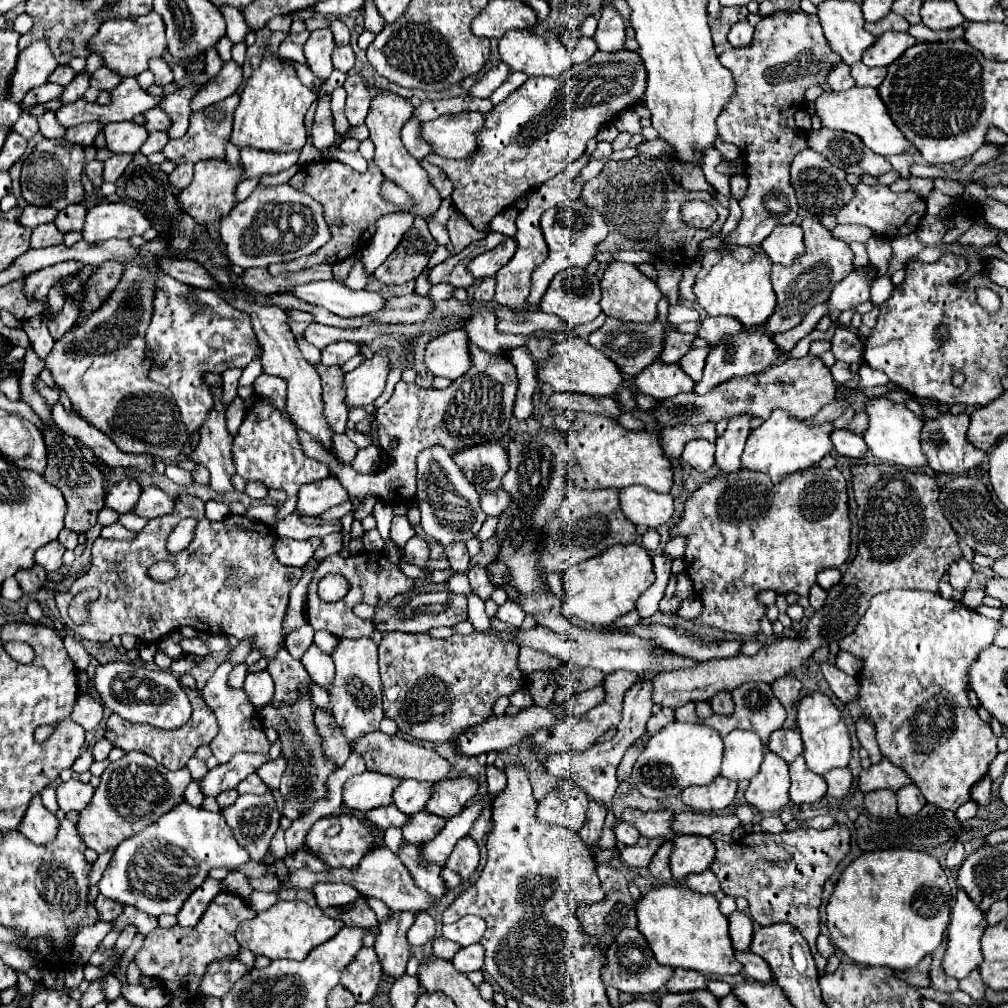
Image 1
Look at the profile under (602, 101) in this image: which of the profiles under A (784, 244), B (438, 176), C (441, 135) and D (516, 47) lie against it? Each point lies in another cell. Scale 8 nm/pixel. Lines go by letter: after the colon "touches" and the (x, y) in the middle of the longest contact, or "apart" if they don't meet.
A: apart
B: touches (444, 172)
C: touches (473, 156)
D: touches (551, 76)

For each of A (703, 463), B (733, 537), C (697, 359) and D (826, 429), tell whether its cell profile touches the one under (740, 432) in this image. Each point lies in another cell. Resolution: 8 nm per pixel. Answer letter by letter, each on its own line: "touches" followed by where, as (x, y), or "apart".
A: touches (714, 453)
B: touches (731, 472)
C: apart
D: touches (743, 449)

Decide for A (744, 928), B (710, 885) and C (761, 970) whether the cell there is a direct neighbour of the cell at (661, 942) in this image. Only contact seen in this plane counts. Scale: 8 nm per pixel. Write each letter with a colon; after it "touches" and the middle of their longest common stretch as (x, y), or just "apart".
A: touches (729, 935)
B: touches (695, 889)
C: touches (738, 961)

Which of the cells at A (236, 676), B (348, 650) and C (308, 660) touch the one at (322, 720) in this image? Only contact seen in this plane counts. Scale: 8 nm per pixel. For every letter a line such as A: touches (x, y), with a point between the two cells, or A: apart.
A: apart
B: touches (340, 727)
C: apart

